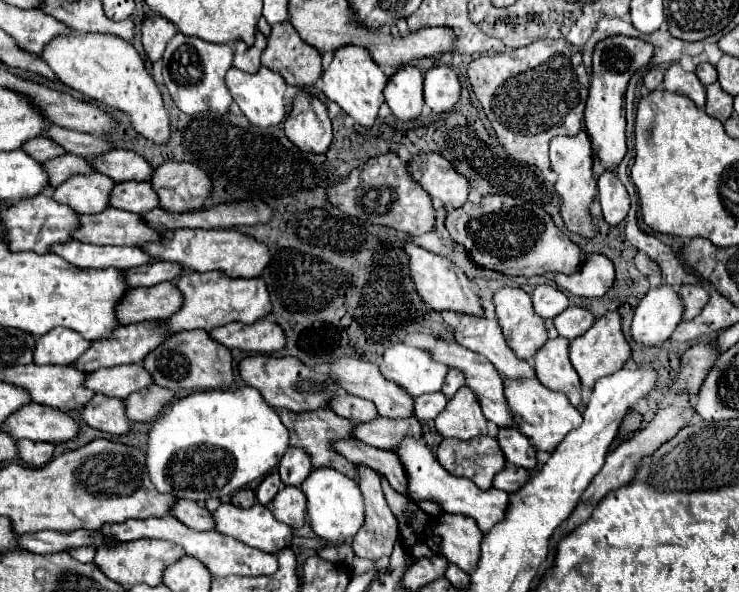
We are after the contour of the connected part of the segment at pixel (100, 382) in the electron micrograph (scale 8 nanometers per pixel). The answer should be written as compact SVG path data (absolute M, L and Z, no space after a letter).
M143 364L99 368L85 380L87 388L115 398L127 398L129 394L149 388L151 384L153 378L149 378L149 372L143 368Z

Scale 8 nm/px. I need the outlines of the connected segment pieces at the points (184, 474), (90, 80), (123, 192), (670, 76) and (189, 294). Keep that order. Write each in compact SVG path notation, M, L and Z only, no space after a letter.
M245 386L237 390L193 392L187 398L173 402L149 430L147 470L159 492L169 492L177 498L199 502L213 496L227 496L229 492L235 492L245 484L269 474L271 470L275 470L287 448L289 430L285 430L279 414L271 406L267 406L259 390Z
M77 34L53 38L41 52L41 60L53 70L57 80L83 92L85 96L99 100L107 106L119 108L131 116L133 128L153 142L167 142L169 138L169 114L163 108L159 88L147 74L143 58L137 50L119 36L111 34Z
M119 182L111 194L111 206L135 214L147 214L157 208L157 194L149 182Z
M679 62L671 64L665 72L665 90L689 96L699 108L705 106L705 86L693 72L685 72Z
M185 272L175 280L175 286L183 294L183 308L167 318L165 322L169 324L167 328L173 332L183 332L183 330L195 330L203 328L211 332L217 326L225 326L229 322L243 322L243 324L253 324L271 314L271 298L265 286L263 278L229 278L225 274L217 272Z

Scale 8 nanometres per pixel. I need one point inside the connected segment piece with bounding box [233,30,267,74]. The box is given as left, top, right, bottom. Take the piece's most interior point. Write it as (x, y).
(247, 59)

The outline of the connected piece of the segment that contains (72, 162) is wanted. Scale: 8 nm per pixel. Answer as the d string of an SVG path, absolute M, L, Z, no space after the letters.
M73 154L53 158L53 160L45 162L43 166L49 172L49 184L51 186L59 186L61 182L65 182L77 174L93 174L95 172L93 166L89 166L89 162L85 158L73 156Z

